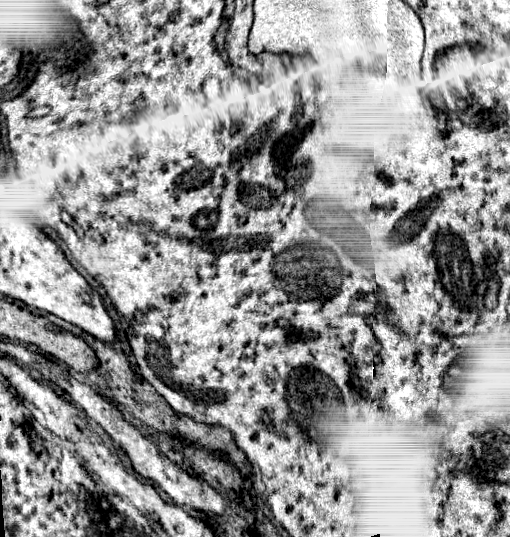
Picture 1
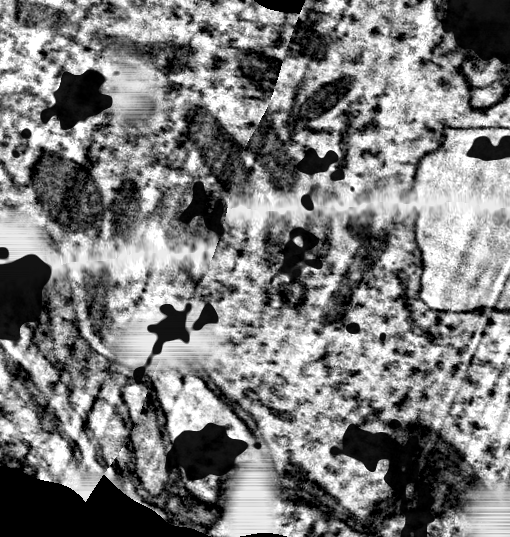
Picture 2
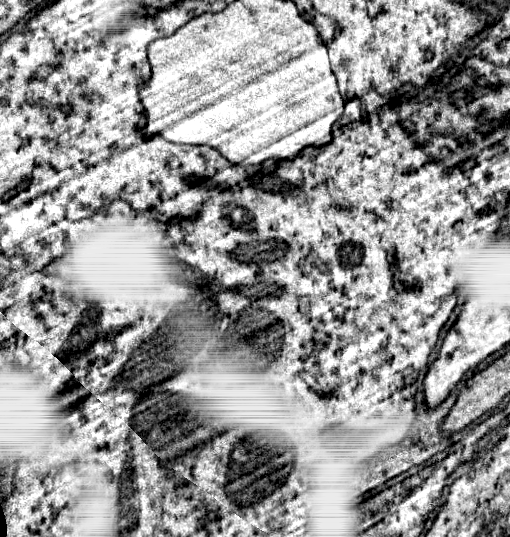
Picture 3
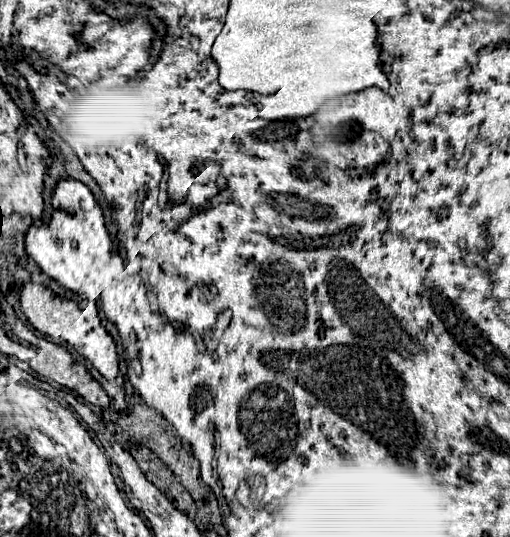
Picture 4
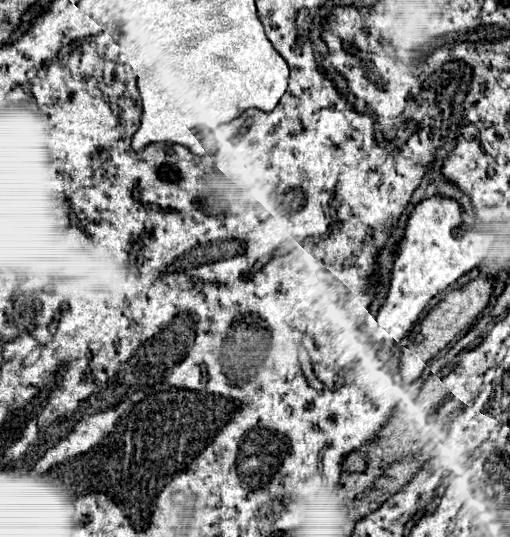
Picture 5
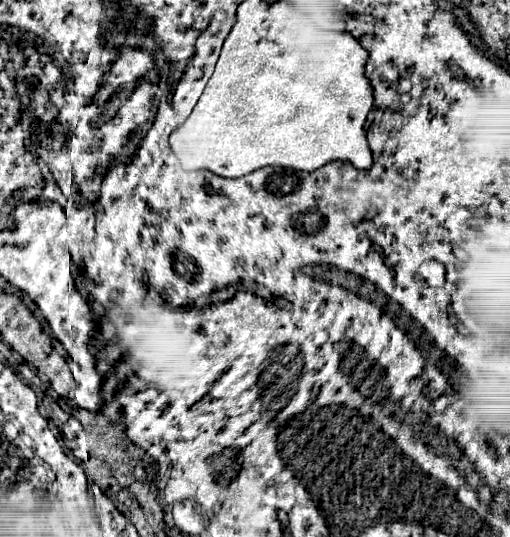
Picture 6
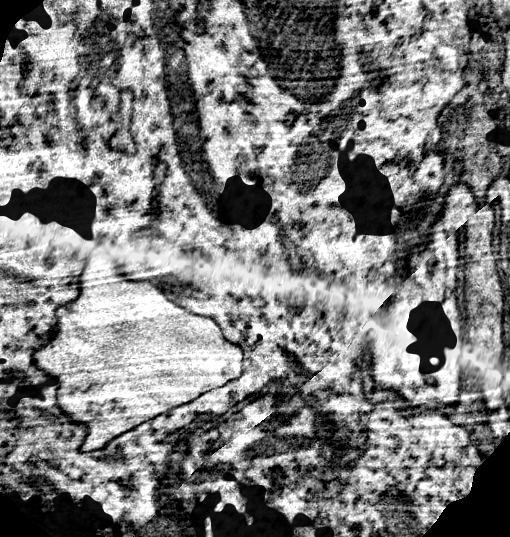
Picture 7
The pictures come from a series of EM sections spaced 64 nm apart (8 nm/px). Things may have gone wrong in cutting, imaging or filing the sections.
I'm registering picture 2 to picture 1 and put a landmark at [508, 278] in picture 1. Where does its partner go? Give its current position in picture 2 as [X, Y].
[285, 31]

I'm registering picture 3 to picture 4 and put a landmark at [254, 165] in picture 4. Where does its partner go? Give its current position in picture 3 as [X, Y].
[276, 217]

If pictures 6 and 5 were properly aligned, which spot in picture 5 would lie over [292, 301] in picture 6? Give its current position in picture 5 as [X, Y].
[241, 279]

